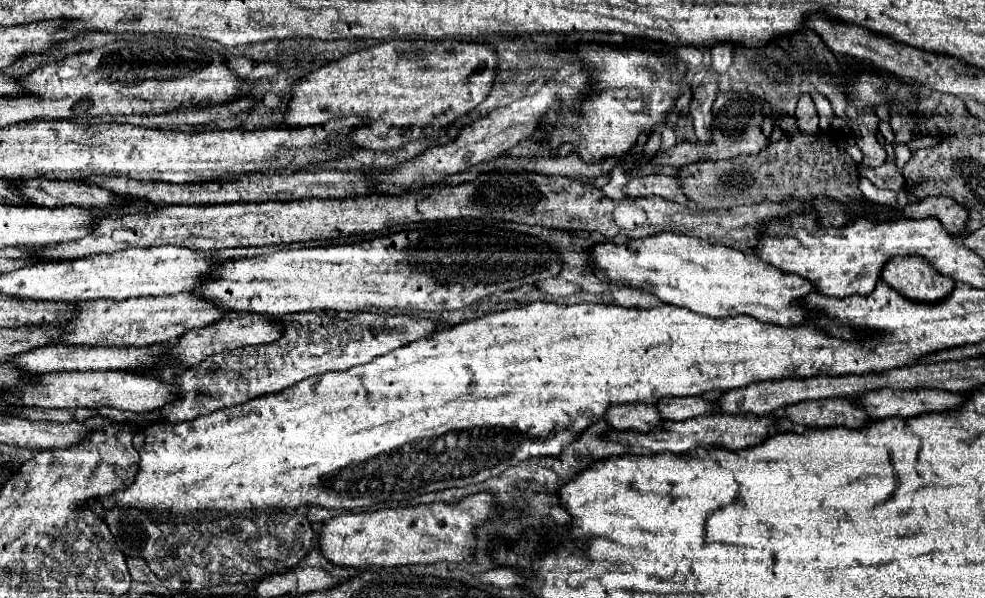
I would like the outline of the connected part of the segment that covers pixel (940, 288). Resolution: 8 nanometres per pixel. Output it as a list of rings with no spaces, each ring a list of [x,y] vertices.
[[[895,257],[885,265],[881,279],[903,297],[917,303],[939,303],[955,287],[955,281],[937,273],[921,257]]]

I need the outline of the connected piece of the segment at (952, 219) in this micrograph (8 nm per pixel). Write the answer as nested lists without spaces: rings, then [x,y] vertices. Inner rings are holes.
[[[925,197],[919,203],[911,203],[903,209],[905,217],[909,219],[927,219],[935,217],[941,221],[941,225],[951,233],[951,235],[963,235],[967,221],[969,221],[969,211],[951,197]]]

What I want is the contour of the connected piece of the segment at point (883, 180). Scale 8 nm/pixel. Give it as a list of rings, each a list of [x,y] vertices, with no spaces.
[[[885,161],[881,167],[877,169],[869,169],[869,167],[861,167],[861,175],[867,177],[877,189],[891,189],[891,191],[901,191],[905,185],[903,175],[899,173],[899,167],[891,161]]]

